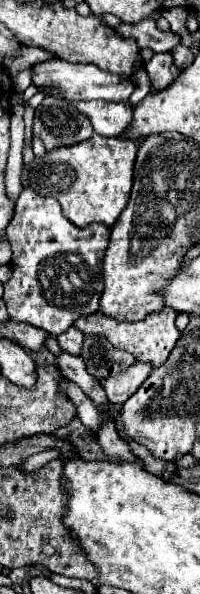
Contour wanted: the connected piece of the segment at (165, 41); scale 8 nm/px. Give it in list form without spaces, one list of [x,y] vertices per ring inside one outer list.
[[[146,17],[142,19],[140,23],[136,25],[128,25],[128,23],[120,23],[116,27],[116,33],[120,33],[122,37],[132,37],[136,39],[138,47],[144,49],[152,49],[154,53],[164,53],[164,51],[172,51],[176,45],[178,45],[178,35],[174,33],[162,33],[158,27],[156,27],[156,21],[152,17]]]

